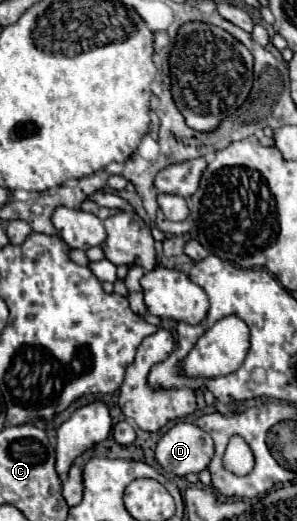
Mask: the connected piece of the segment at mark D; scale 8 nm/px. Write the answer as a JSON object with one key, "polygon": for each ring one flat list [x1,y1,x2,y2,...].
{"polygon":[[178,421,170,427,156,445,158,463,176,475,200,473,208,467,214,455,212,437,198,425,188,421]]}

